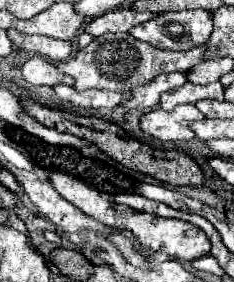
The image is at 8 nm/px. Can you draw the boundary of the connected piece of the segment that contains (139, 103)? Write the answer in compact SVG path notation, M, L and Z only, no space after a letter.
M165 73L165 75L157 75L149 85L143 87L135 87L131 93L133 97L123 101L121 105L127 109L153 109L155 105L159 105L159 95L167 89L175 89L179 85L183 85L187 81L185 73Z

